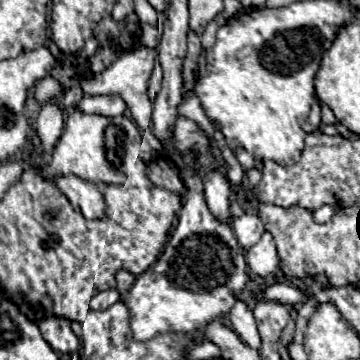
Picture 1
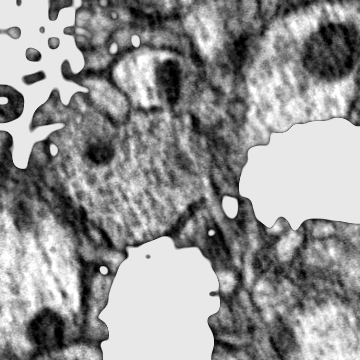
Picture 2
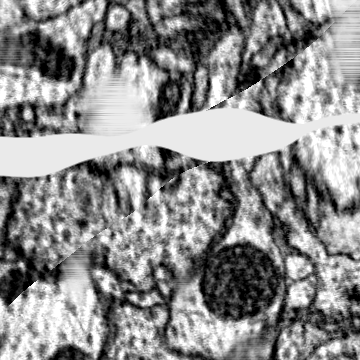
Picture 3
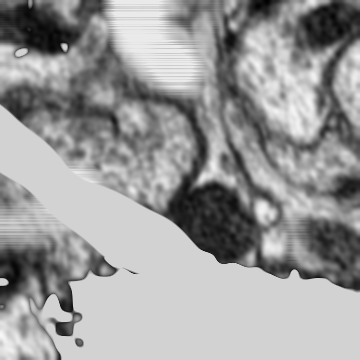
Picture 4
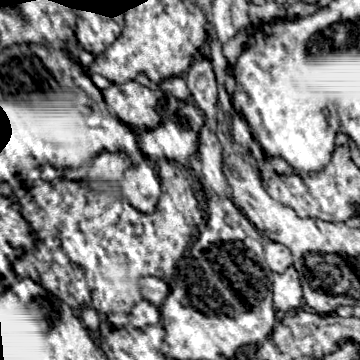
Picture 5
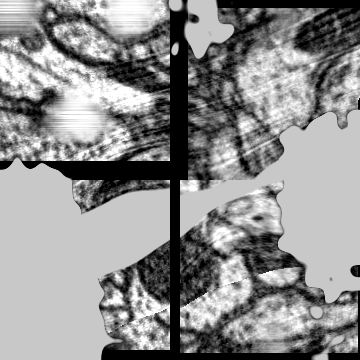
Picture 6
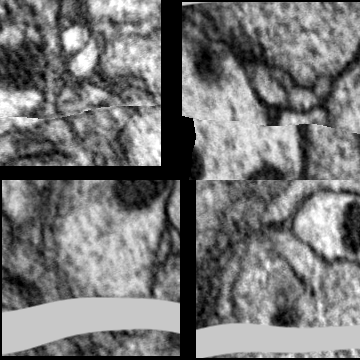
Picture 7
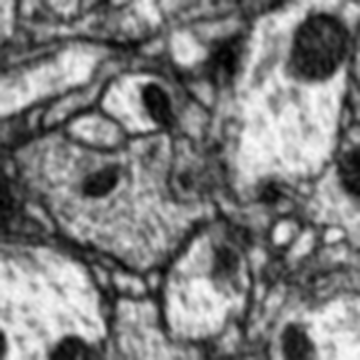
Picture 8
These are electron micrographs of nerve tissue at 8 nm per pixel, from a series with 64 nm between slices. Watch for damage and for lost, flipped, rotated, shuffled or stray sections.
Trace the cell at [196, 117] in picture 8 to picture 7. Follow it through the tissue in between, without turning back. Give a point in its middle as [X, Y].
[26, 265]

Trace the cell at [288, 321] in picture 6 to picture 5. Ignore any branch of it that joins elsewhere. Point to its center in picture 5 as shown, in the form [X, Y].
[303, 339]

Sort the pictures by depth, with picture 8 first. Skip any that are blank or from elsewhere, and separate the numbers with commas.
8, 2, 7, 1, 3, 4, 5, 6

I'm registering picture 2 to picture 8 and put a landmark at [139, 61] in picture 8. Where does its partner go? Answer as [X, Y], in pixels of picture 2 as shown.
[163, 37]

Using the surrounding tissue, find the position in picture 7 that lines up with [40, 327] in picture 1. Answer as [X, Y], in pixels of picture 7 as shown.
[247, 73]

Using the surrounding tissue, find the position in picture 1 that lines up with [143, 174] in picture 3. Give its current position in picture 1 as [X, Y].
[103, 189]

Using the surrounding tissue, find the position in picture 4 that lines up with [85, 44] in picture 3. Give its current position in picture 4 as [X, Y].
[77, 16]

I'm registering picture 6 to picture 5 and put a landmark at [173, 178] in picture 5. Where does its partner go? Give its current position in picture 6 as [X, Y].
[114, 114]

